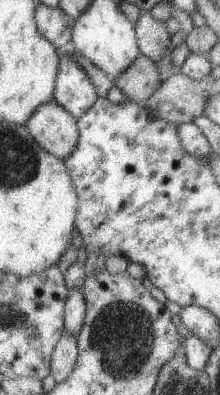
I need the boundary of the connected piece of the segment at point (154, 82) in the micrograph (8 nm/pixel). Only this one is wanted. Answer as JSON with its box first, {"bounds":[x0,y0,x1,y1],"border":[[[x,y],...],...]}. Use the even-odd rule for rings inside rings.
{"bounds":[113,55,162,103],"border":[[[145,55],[140,57],[116,77],[113,84],[122,91],[127,100],[144,103],[152,97],[152,92],[162,85],[160,69],[156,62]]]}

